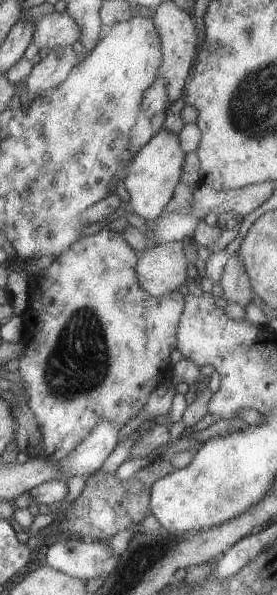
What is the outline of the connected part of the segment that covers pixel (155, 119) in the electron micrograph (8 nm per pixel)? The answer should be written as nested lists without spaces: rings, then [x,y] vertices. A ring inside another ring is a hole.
[[[157,77],[146,89],[140,111],[136,114],[129,132],[129,146],[134,154],[162,127],[166,109],[170,106],[167,100],[166,82]]]

